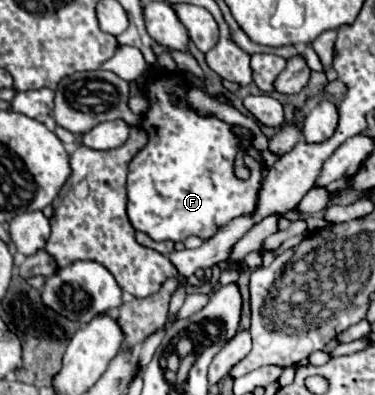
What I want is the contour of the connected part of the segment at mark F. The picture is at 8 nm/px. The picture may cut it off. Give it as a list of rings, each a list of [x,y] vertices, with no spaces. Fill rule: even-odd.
[[[181,76],[175,78],[175,86],[149,86],[147,88],[151,108],[143,116],[143,126],[153,130],[153,134],[149,134],[147,146],[131,160],[129,174],[127,174],[129,220],[135,230],[149,234],[157,242],[161,240],[183,242],[189,236],[199,236],[201,240],[207,240],[207,236],[213,236],[227,220],[253,212],[255,192],[259,192],[261,168],[255,158],[245,156],[245,166],[249,168],[247,180],[241,180],[235,176],[237,148],[239,146],[249,148],[249,142],[237,138],[231,132],[231,126],[225,124],[223,120],[195,114],[181,98],[185,90],[187,90],[187,84],[183,82]]]

